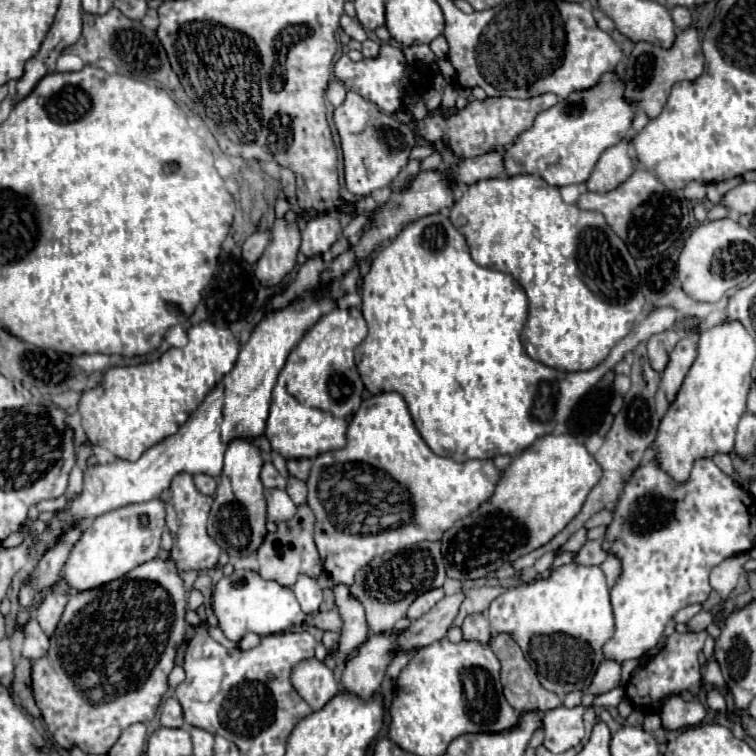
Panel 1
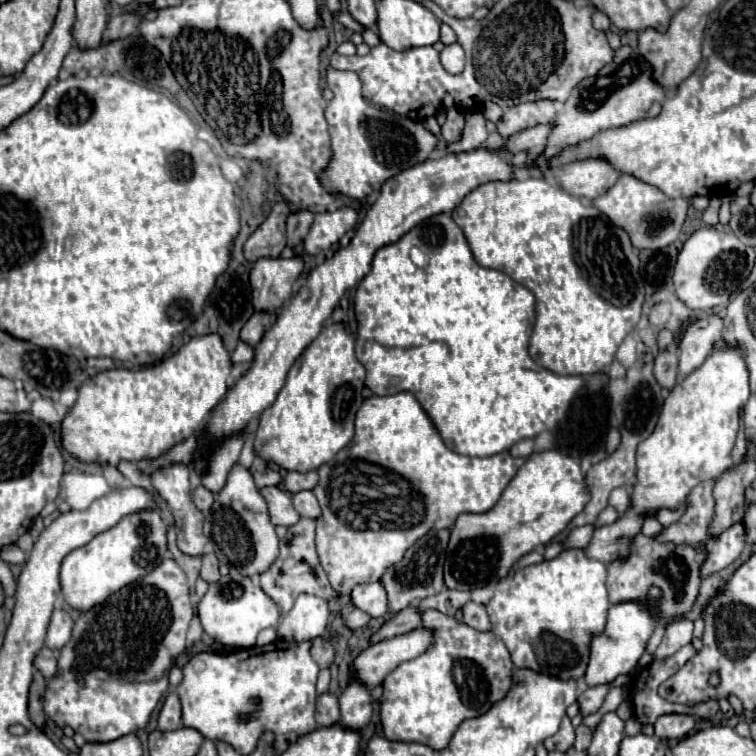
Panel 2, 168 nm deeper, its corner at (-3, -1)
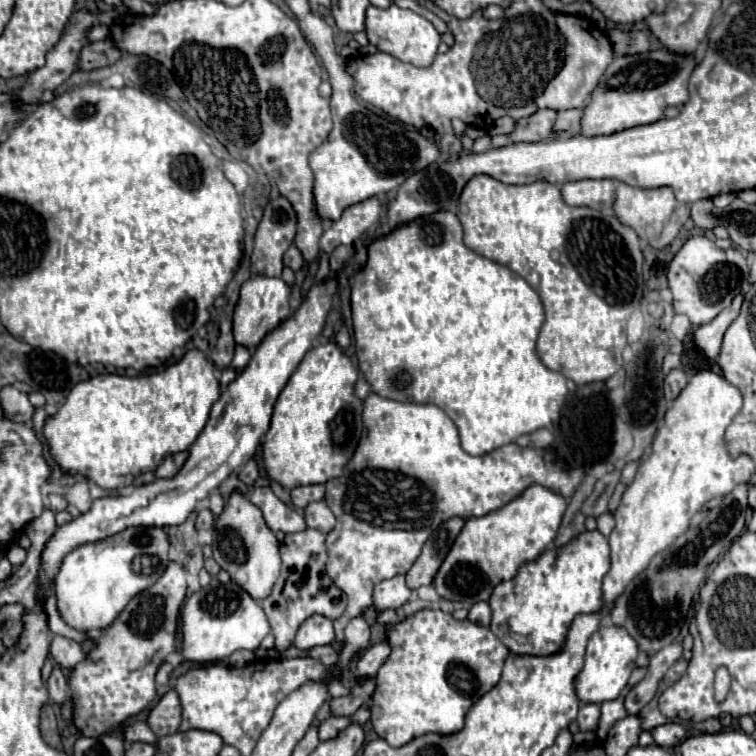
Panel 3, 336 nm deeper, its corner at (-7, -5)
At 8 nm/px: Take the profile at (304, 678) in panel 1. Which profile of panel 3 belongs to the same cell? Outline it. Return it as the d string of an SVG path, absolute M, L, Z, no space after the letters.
M330 715L326 721L320 723L320 741L326 741L326 739L336 737L344 727L348 727L348 723L350 723L350 717Z

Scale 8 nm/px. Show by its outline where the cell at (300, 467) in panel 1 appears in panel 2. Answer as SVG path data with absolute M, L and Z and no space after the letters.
M290 471L284 479L284 489L288 493L298 493L304 489L314 489L318 483L318 473L316 471L308 471L308 473L296 473Z

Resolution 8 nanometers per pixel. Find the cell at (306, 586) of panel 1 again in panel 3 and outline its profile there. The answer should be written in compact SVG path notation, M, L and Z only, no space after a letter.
M312 615L304 625L300 625L296 637L294 637L294 647L298 649L310 649L316 645L328 645L334 641L334 627L332 619Z

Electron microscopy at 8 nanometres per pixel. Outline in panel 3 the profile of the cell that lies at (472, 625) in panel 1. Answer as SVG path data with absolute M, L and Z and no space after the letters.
M480 601L480 603L476 603L476 605L470 609L470 613L468 613L468 619L470 619L472 623L476 623L476 625L484 625L484 627L488 627L488 625L490 625L490 619L492 619L490 605L488 605L486 601Z

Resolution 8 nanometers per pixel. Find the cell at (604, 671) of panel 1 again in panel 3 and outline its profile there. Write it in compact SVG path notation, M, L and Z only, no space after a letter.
M586 703L584 707L580 707L576 721L580 725L580 731L590 731L598 725L598 719L600 719L600 705L598 703Z

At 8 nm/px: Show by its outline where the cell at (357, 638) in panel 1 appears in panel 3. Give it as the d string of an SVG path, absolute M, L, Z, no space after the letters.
M396 575L392 579L380 581L374 589L374 607L378 611L398 609L412 597L412 591L404 583L404 575Z

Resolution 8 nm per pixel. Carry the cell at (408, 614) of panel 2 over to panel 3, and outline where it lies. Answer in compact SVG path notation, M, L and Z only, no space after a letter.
M382 639L382 641L370 645L370 647L362 653L362 657L360 657L360 661L358 661L356 675L358 675L358 677L374 677L374 675L378 673L378 669L384 665L384 661L388 659L390 653L392 653L392 647L390 647L390 643L388 643L386 639Z

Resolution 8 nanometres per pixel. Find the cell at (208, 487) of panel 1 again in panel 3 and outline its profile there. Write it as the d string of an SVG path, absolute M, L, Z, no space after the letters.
M200 509L198 519L196 519L196 529L212 529L214 525L214 515L210 509Z

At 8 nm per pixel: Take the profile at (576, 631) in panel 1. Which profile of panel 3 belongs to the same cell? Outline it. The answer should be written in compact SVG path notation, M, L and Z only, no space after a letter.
M586 531L576 535L570 543L564 547L552 547L544 551L538 559L524 563L516 577L500 583L492 597L490 597L490 607L492 607L492 633L502 639L502 643L514 653L514 655L554 655L564 649L564 641L568 635L568 629L574 621L576 615L588 615L588 613L598 613L604 607L604 593L602 593L602 581L610 569L610 547L608 539L598 533L598 531Z

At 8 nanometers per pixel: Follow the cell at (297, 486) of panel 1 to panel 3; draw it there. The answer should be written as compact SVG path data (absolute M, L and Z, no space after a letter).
M324 501L308 503L308 507L304 509L304 519L308 527L318 529L322 533L328 533L334 527L334 515Z

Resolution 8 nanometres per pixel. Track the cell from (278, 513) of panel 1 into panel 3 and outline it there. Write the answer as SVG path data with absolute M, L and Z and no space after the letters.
M256 487L250 501L260 507L260 511L264 513L264 519L268 523L268 527L272 531L284 531L284 533L296 533L306 529L304 517L302 513L292 507L286 505L284 501L280 501L270 487Z

